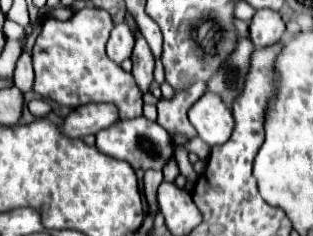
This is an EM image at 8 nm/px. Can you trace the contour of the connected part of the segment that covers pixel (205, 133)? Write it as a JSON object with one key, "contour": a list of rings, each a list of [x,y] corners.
{"contour":[[[206,91],[200,97],[200,101],[192,105],[188,119],[198,131],[198,137],[208,145],[226,143],[234,129],[232,111],[216,93],[210,93],[210,91]]]}

